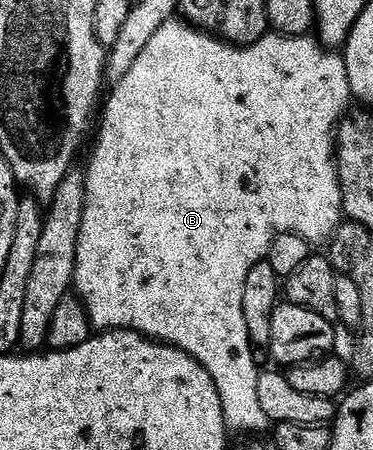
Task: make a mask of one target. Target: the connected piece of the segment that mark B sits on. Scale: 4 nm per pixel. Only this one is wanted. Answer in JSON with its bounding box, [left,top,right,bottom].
[73,19,351,434]

